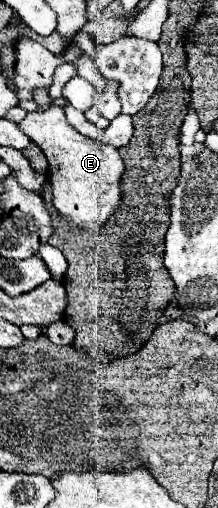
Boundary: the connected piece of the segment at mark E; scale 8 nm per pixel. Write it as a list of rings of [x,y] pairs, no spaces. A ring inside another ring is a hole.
[[[50,106],[40,112],[28,112],[18,124],[20,130],[34,140],[48,158],[48,182],[52,186],[52,206],[72,226],[96,230],[120,208],[120,180],[124,162],[114,146],[102,144],[76,132],[64,116],[64,108]]]

